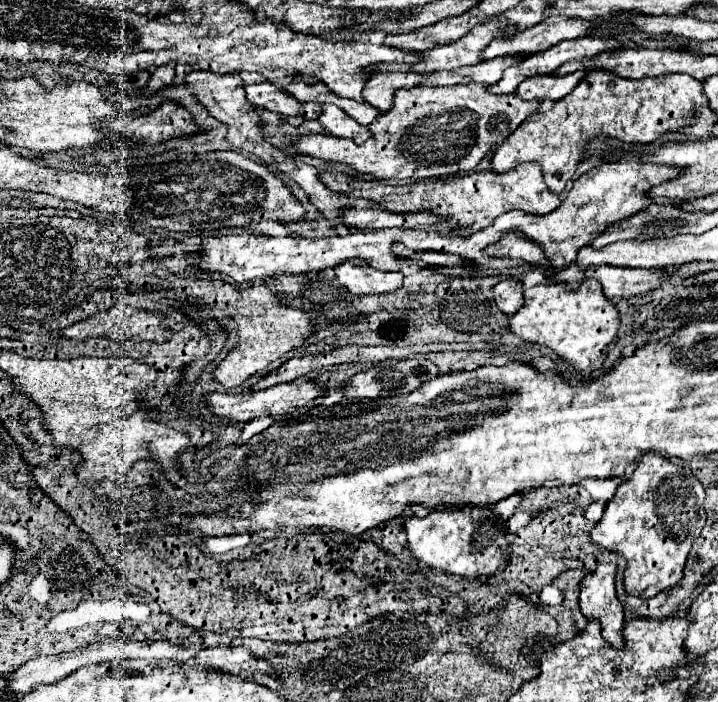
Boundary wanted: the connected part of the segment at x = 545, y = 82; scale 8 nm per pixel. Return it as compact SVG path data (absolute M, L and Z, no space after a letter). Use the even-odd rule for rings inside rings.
M578 70L574 74L566 74L566 76L536 76L536 78L530 78L530 80L524 80L516 94L526 98L526 100L560 100L564 96L568 96L576 86L578 82L588 74L588 70Z

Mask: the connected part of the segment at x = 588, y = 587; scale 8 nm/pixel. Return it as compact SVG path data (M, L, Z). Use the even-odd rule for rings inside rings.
M600 564L580 582L580 610L586 618L598 618L602 636L612 646L624 648L624 608L616 596L616 564Z

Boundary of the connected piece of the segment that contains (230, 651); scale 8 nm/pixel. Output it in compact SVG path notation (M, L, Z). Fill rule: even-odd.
M214 646L214 648L206 648L202 654L204 654L204 656L198 656L198 664L202 664L202 666L220 668L220 670L230 672L230 674L246 672L248 676L250 676L250 674L272 676L272 678L278 676L278 672L266 662L266 658L254 656L254 654L252 654L248 648L244 648L244 646L240 646L240 648Z

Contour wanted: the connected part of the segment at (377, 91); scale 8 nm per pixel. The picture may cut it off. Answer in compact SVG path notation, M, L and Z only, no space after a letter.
M386 72L386 74L376 74L376 78L368 80L368 86L364 88L364 98L368 104L378 108L380 112L388 112L392 108L392 98L394 92L400 88L414 88L420 86L426 80L424 74L414 74L414 72Z

